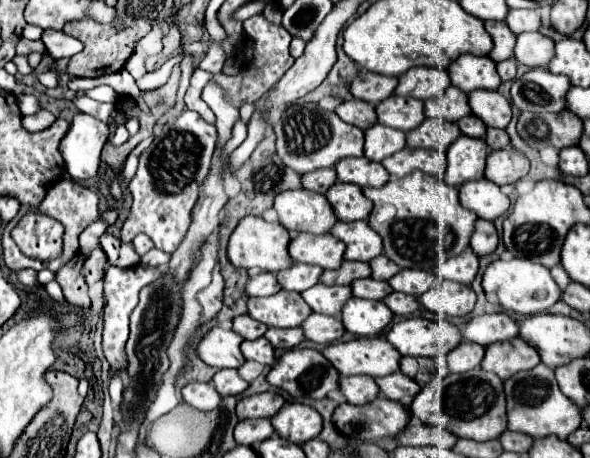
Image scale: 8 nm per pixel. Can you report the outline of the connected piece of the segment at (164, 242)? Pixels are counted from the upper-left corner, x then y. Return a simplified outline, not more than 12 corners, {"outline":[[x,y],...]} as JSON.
{"outline":[[186,110],[140,154],[122,240],[172,254],[216,126]]}

